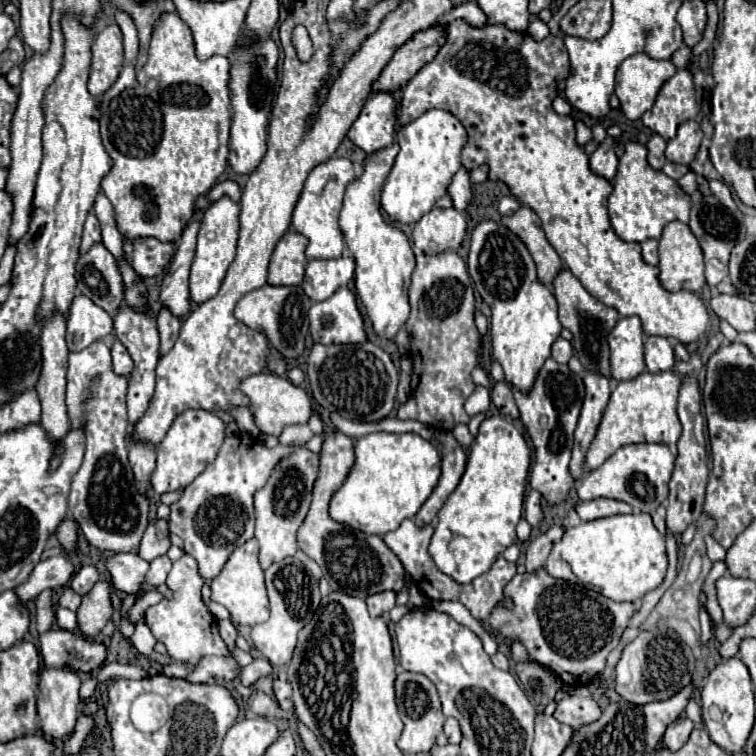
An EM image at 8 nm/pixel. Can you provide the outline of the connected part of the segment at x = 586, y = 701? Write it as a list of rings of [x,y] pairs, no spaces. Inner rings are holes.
[[[586,686],[576,688],[576,692],[572,696],[566,696],[554,712],[554,718],[562,724],[572,726],[574,730],[592,724],[594,720],[598,720],[598,716],[602,716],[600,706],[592,700],[592,692]]]

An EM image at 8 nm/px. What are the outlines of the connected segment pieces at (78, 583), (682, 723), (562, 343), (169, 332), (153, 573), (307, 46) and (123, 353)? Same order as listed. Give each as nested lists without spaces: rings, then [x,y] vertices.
[[[82,566],[82,568],[74,574],[70,586],[72,586],[74,592],[78,592],[80,596],[84,596],[84,594],[88,594],[88,592],[92,590],[92,586],[98,582],[98,578],[100,578],[100,574],[98,574],[96,566]]]
[[[676,718],[668,728],[666,728],[666,734],[664,734],[664,746],[670,748],[670,750],[678,750],[686,744],[690,732],[694,728],[694,722],[690,718]]]
[[[560,336],[552,344],[552,360],[556,360],[558,364],[568,364],[570,356],[572,356],[572,344]]]
[[[160,308],[158,312],[158,330],[160,330],[160,350],[168,352],[178,340],[182,320],[176,318],[168,308]]]
[[[162,556],[150,562],[150,570],[146,574],[146,582],[148,584],[162,584],[166,580],[166,574],[170,570],[170,558]]]
[[[296,26],[292,34],[292,42],[296,48],[298,59],[301,62],[307,62],[313,55],[314,49],[311,39],[304,26]]]
[[[114,340],[114,344],[112,344],[112,364],[114,364],[114,372],[120,376],[130,376],[130,372],[134,368],[130,354],[122,346],[120,340]]]

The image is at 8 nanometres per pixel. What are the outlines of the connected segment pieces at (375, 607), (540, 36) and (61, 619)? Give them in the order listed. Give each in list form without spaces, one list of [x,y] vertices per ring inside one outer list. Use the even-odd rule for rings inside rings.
[[[390,590],[390,592],[378,592],[374,596],[368,596],[366,604],[368,604],[370,616],[382,616],[382,614],[390,612],[396,606],[396,592],[394,590]]]
[[[534,20],[534,22],[528,26],[526,32],[528,32],[534,40],[544,40],[544,38],[550,34],[550,28],[548,28],[548,24],[542,22],[542,20]]]
[[[58,608],[58,612],[56,612],[56,620],[58,620],[58,626],[64,628],[64,630],[74,632],[74,630],[78,628],[76,612],[72,612],[72,610],[68,610],[68,608]]]

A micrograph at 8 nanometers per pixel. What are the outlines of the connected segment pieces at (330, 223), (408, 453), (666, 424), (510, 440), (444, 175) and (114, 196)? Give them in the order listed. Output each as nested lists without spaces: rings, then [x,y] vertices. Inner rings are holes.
[[[332,156],[326,162],[320,162],[318,166],[312,168],[292,216],[292,226],[310,240],[306,248],[306,258],[310,260],[312,258],[340,258],[344,254],[342,230],[338,228],[338,212],[342,210],[346,184],[352,180],[354,180],[354,170],[348,158]]]
[[[366,434],[356,440],[356,462],[342,488],[332,496],[330,516],[364,534],[384,536],[402,520],[416,516],[440,480],[440,464],[442,458],[434,444],[418,434]]]
[[[666,370],[658,374],[642,372],[634,380],[618,382],[604,410],[604,416],[592,440],[592,446],[586,452],[584,472],[598,468],[608,456],[612,456],[620,446],[626,446],[626,444],[634,444],[634,442],[676,444],[682,430],[678,412],[676,412],[680,382],[682,382],[682,376],[676,374],[674,370]]]
[[[496,414],[496,416],[486,418],[480,424],[480,432],[468,452],[466,470],[464,470],[456,490],[448,496],[442,510],[438,512],[438,526],[434,530],[432,542],[430,542],[430,554],[436,562],[436,566],[444,574],[452,576],[460,584],[468,584],[476,576],[488,572],[492,562],[496,560],[496,556],[516,540],[516,524],[522,516],[530,462],[532,462],[532,452],[524,440],[524,436],[512,422],[508,422],[504,416]]]
[[[428,110],[414,122],[398,128],[400,152],[394,168],[382,186],[382,210],[398,222],[418,222],[434,208],[434,202],[446,196],[452,176],[460,170],[460,152],[466,144],[466,130],[456,116],[446,110]]]
[[[166,12],[154,22],[152,42],[150,42],[150,50],[148,50],[148,62],[136,74],[136,80],[138,80],[138,86],[126,88],[120,96],[112,98],[110,104],[102,110],[102,118],[100,118],[102,144],[108,152],[108,156],[112,158],[112,170],[104,176],[102,190],[114,206],[114,216],[116,216],[116,224],[118,224],[120,234],[124,234],[130,240],[134,240],[134,236],[146,236],[146,238],[156,238],[156,240],[162,240],[162,242],[178,242],[184,226],[194,216],[196,198],[206,194],[214,186],[216,178],[224,172],[224,168],[228,164],[226,160],[228,160],[228,138],[230,138],[230,88],[228,88],[230,62],[224,56],[212,56],[206,62],[200,62],[194,54],[194,40],[192,40],[192,32],[190,32],[188,24],[176,12]]]

